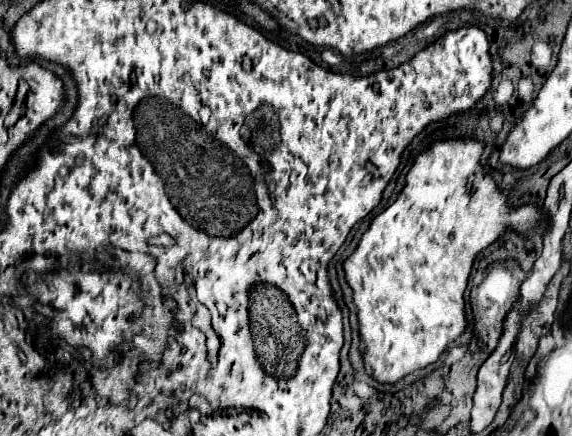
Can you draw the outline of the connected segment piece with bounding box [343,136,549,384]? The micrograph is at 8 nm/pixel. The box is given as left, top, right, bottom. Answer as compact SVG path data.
M459 136L453 140L435 140L421 150L407 172L405 186L397 200L373 218L357 248L343 260L345 280L353 290L353 302L357 306L361 358L377 382L395 384L403 376L437 362L447 344L465 332L467 312L463 294L473 260L481 250L493 244L509 228L523 238L533 236L535 230L543 232L549 228L541 204L513 204L509 192L503 192L493 176L483 170L479 162L483 148L485 142Z

